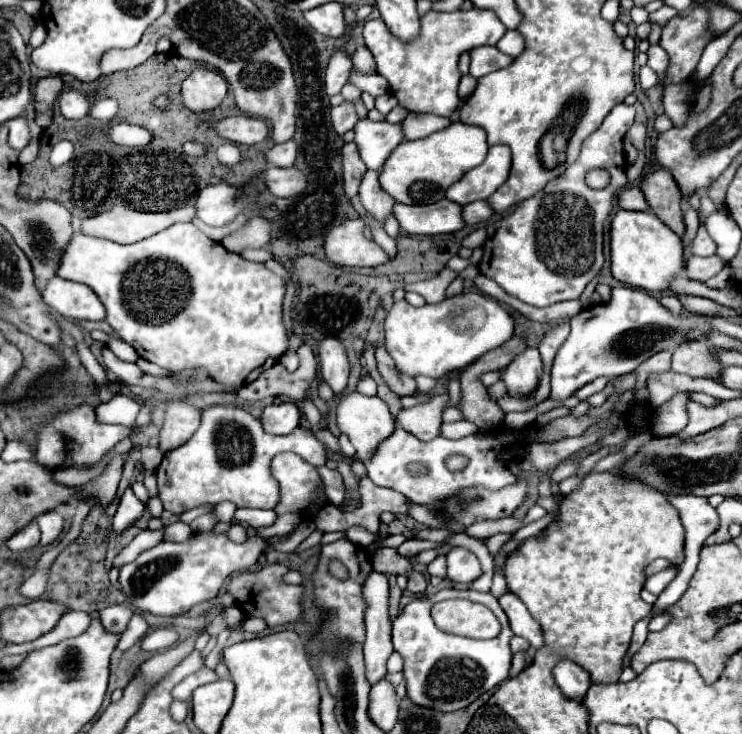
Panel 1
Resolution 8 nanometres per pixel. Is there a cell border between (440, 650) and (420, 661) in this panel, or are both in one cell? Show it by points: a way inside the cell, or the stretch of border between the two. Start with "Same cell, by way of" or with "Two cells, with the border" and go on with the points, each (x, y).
Same cell, by way of (430, 659)

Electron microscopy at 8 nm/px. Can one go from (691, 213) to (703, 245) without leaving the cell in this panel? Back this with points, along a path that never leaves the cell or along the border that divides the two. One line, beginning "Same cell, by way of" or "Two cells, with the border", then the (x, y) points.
Two cells, with the border (687, 246), (695, 239), (695, 236), (697, 235), (699, 226), (701, 224)

